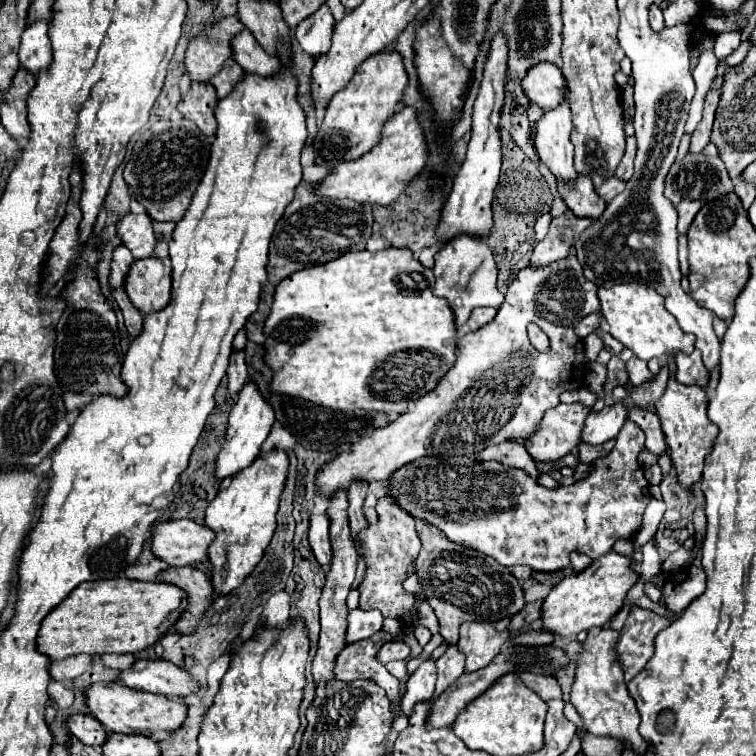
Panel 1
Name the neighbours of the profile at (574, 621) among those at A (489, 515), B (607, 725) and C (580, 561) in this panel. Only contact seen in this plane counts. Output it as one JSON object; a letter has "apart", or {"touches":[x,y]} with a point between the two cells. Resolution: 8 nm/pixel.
{"A":{"touches":[603,554]},"B":{"touches":[597,627]},"C":{"touches":[585,567]}}

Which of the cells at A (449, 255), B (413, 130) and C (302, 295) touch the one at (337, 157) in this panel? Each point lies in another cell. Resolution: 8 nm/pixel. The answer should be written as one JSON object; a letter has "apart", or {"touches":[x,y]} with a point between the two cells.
{"A":"apart","B":{"touches":[368,150]},"C":"apart"}

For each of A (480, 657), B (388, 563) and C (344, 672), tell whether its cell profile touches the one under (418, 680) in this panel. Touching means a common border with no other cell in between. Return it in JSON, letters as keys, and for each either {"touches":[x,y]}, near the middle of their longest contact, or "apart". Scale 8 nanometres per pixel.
{"A":"apart","B":"apart","C":{"touches":[400,702]}}

